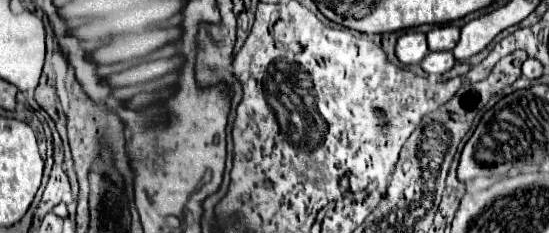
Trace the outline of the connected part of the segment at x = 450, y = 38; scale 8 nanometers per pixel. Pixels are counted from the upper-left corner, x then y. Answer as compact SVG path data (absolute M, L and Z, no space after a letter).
M452 25L434 27L426 37L428 37L428 49L430 51L452 51L454 45L458 43L460 29L452 27Z

